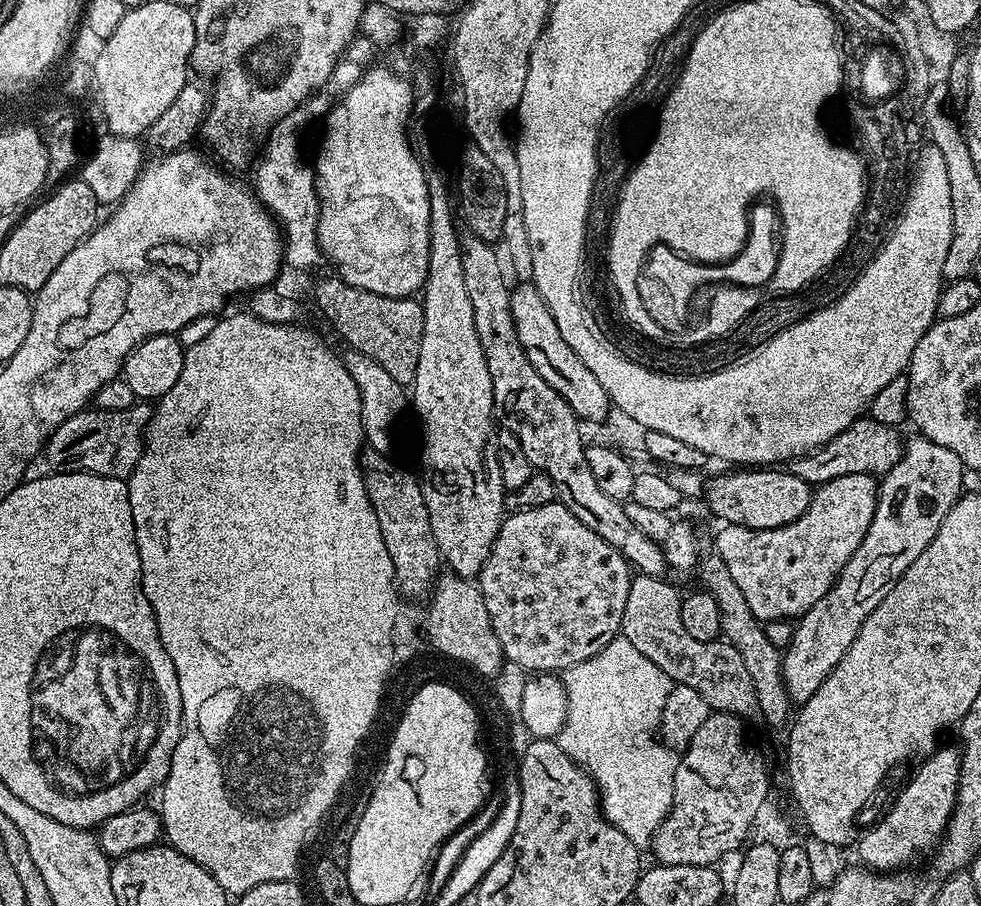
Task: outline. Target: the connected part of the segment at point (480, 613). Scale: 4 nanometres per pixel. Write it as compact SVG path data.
M471 579L462 584L460 580L444 580L430 611L432 619L428 626L433 644L440 644L440 650L449 652L449 658L456 659L460 666L479 668L480 678L496 678L500 674L505 663L504 651L492 629L490 614L486 614L486 602Z

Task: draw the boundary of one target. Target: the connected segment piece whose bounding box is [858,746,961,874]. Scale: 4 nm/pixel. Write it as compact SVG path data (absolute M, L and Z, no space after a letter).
M937 747L923 761L924 764L912 776L912 781L900 792L900 797L892 804L892 809L869 830L861 835L860 856L869 869L885 874L893 870L904 870L915 856L920 856L928 847L931 849L944 835L948 819L956 808L956 795L960 781L959 747Z

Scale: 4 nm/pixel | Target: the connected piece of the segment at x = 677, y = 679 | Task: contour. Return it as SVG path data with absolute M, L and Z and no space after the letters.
M642 574L633 577L623 610L623 639L649 658L675 685L697 690L711 711L734 714L743 720L755 719L759 715L757 692L741 654L725 640L699 642L691 637L683 626L682 594L666 581L663 577Z

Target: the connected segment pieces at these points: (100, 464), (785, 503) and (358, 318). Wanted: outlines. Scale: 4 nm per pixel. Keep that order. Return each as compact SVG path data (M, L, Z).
M144 402L131 404L126 410L93 407L62 422L43 445L42 452L45 457L48 455L49 469L58 472L93 472L99 476L127 478L144 452L144 434L149 419L150 408Z
M764 466L759 470L730 470L726 476L716 476L708 484L708 508L724 520L725 525L737 524L743 528L777 528L794 522L810 506L813 485L802 482L786 470Z
M329 274L316 284L316 304L328 319L329 326L345 340L349 349L374 359L395 382L403 386L411 385L416 379L424 325L424 310L419 299L358 290L339 276Z

